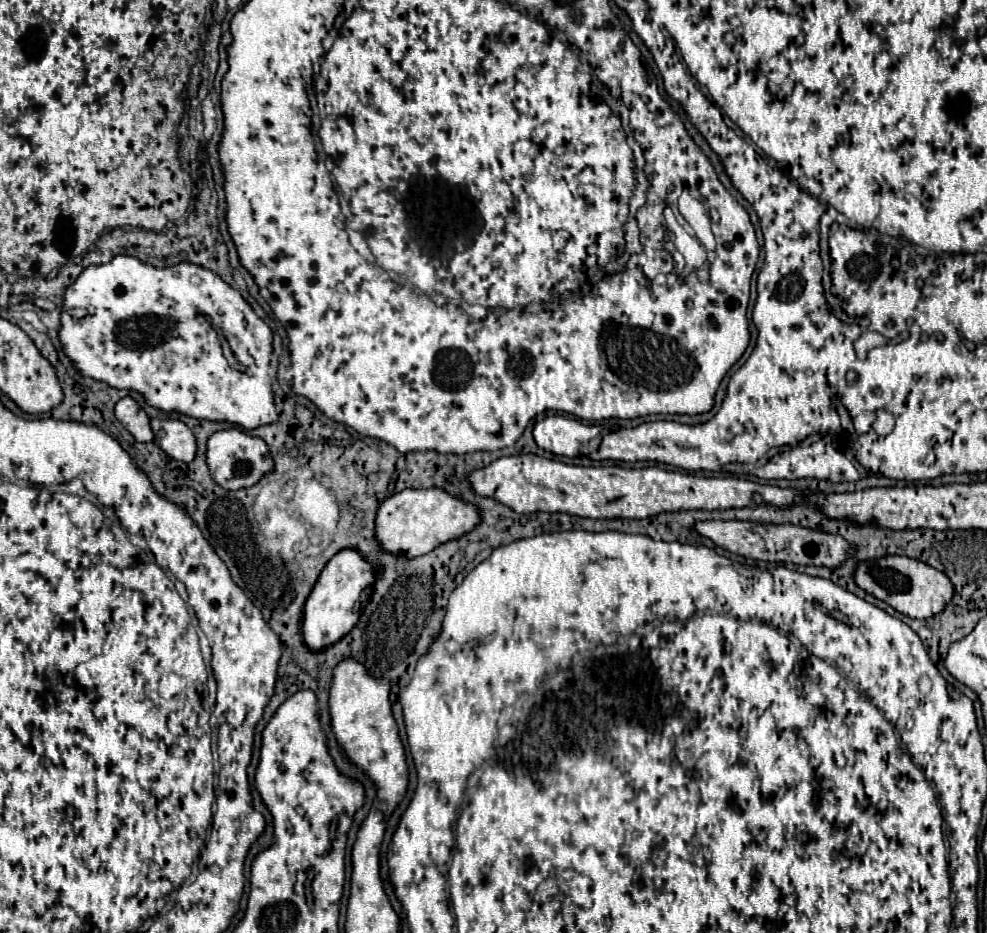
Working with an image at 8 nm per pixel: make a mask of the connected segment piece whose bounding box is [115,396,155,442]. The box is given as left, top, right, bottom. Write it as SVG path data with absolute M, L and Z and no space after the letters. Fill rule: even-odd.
M125 396L117 402L115 414L119 422L135 436L137 442L151 442L155 438L147 412L131 396Z

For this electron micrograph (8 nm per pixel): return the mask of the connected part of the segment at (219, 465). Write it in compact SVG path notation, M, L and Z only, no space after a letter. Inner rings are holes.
M237 428L215 432L209 438L207 464L209 464L213 480L219 486L227 488L227 490L239 490L239 488L255 486L265 474L273 472L273 468L275 468L275 462L273 462L271 454L269 454L267 444L261 438L249 436L249 434L245 434L245 432L237 430Z

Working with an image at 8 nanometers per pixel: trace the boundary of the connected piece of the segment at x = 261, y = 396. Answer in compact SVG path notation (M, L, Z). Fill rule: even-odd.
M115 256L111 262L101 264L101 266L89 266L81 272L81 276L65 290L65 302L63 302L63 312L61 312L61 330L59 330L59 338L63 344L65 354L77 364L77 370L83 376L101 380L113 388L127 388L127 390L135 390L139 394L143 394L147 398L147 402L155 408L161 408L165 412L183 412L191 418L203 418L203 420L217 420L217 422L233 422L233 424L241 424L243 428L259 428L265 424L271 424L279 418L277 410L275 410L275 400L273 400L273 374L271 374L271 356L273 356L273 332L271 328L255 314L255 310L247 304L247 300L235 290L231 288L225 280L221 280L219 274L191 264L191 262L179 262L175 266L169 268L155 268L147 262L141 262L135 256ZM75 310L87 310L85 316L77 318L73 312ZM223 344L229 346L231 354L235 356L235 360L239 362L239 366L231 366Z

